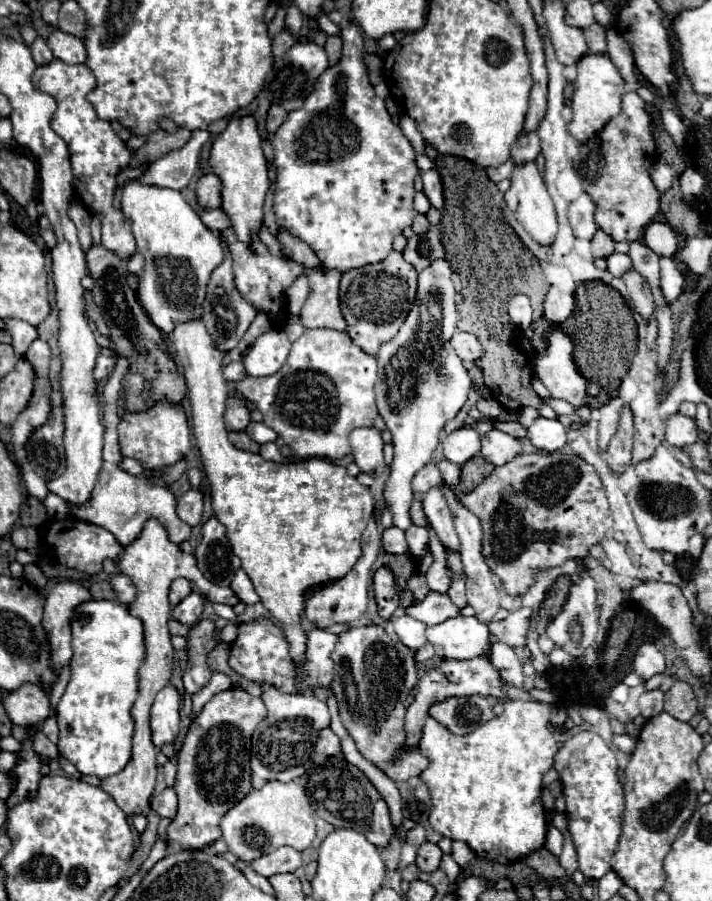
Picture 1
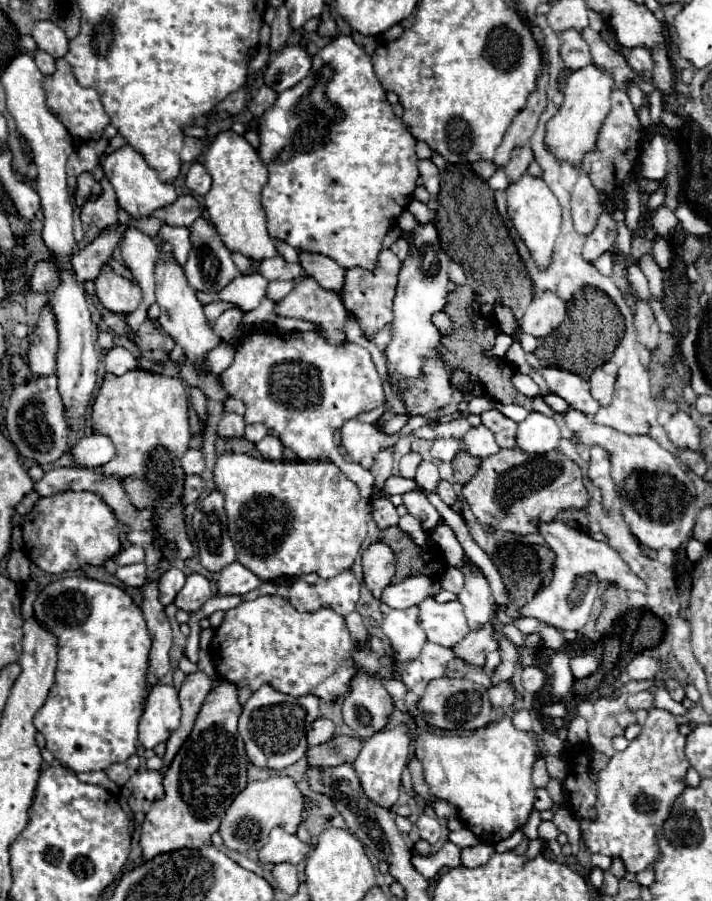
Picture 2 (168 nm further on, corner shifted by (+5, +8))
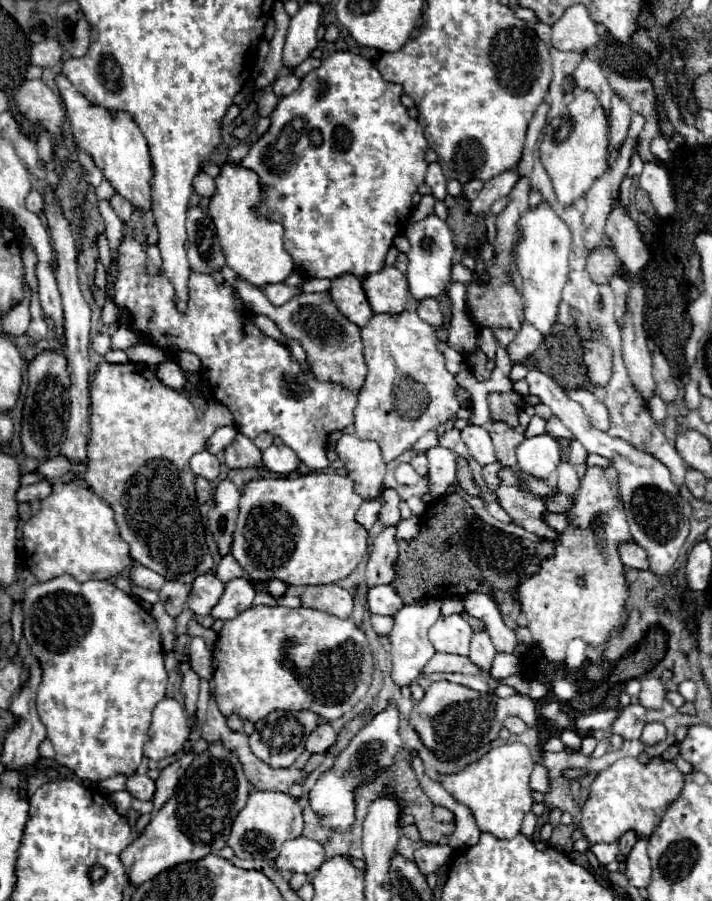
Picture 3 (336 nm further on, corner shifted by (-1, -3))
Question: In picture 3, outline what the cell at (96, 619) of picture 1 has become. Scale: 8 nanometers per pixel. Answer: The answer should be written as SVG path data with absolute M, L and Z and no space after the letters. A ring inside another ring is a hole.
M63 574L63 576L55 576L47 582L37 582L33 586L29 586L25 590L25 598L23 598L23 636L27 640L29 650L33 652L33 656L39 660L41 668L43 668L43 676L41 676L41 684L37 688L37 710L39 716L47 728L47 738L53 742L55 746L55 760L61 766L71 768L81 780L91 780L91 782L101 782L105 778L117 776L117 774L133 774L143 758L143 744L149 740L149 726L151 726L151 712L157 706L159 700L165 698L165 690L167 690L167 672L163 666L163 648L161 648L161 636L155 624L155 618L141 608L129 594L125 594L123 590L119 590L115 584L105 582L105 580L87 580L87 582L77 582L73 576Z

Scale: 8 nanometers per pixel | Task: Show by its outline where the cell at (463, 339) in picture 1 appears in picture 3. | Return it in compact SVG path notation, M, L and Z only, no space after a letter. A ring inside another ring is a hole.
M425 298L417 304L417 314L421 316L421 320L429 322L433 328L439 328L443 322L441 310L439 310L439 302L435 298Z

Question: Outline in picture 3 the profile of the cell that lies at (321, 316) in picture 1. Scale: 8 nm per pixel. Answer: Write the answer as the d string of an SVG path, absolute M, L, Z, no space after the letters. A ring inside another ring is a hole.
M223 266L221 274L231 286L237 288L241 300L245 302L245 306L251 312L269 316L287 338L293 338L303 346L303 350L307 354L307 364L309 364L309 368L317 380L335 382L347 390L353 390L353 392L357 392L365 384L367 366L363 360L361 330L359 330L359 326L349 322L337 310L329 292L315 292L315 294L303 292L303 294L295 296L295 300L289 300L283 306L273 306L265 298L263 292L259 292L257 288L251 288L251 284L243 284L243 280L235 280L235 272L231 272L231 268Z

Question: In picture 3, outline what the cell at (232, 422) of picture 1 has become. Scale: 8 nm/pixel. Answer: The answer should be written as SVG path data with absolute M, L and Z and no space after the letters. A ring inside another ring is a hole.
M237 434L237 438L231 442L229 448L225 448L225 464L229 468L255 468L263 466L261 450L243 434Z

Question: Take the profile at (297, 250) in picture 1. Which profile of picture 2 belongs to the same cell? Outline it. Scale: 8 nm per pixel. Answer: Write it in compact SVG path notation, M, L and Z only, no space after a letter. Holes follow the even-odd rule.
M297 251L297 253L299 253L301 267L309 277L313 277L325 289L333 289L337 293L341 291L345 269L341 269L333 259L325 255L309 253L309 251Z

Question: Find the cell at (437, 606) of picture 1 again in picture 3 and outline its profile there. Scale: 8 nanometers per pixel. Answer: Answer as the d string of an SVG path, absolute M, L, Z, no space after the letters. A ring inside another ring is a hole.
M387 584L387 586L373 586L367 590L367 606L369 612L373 614L395 616L397 610L403 606L403 602L397 596L397 592Z

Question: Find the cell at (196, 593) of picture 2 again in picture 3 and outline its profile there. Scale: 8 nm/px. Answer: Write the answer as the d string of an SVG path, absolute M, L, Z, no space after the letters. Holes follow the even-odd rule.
M213 572L197 576L195 582L193 582L193 590L191 590L189 598L187 598L187 606L195 614L205 616L219 602L223 590L225 590L225 584Z

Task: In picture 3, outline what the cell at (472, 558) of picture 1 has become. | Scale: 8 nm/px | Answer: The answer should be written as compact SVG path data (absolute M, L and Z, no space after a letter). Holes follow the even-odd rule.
M477 632L471 640L471 652L469 652L469 660L479 666L481 672L489 674L491 664L495 660L495 646L491 642L491 638L487 636L487 632Z

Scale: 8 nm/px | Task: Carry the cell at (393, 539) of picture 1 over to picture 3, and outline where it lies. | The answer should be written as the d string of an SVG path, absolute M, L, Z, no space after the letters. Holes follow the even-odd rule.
M383 488L381 490L381 512L379 512L379 522L383 526L395 526L399 524L399 494L393 488Z

